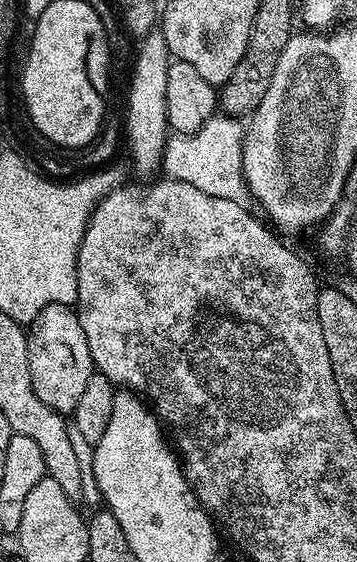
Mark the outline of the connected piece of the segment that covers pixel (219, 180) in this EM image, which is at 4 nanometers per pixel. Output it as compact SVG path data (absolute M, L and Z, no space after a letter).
M214 113L199 130L190 135L170 134L165 142L165 152L161 158L160 170L168 178L195 185L211 197L223 197L245 205L250 202L249 186L243 173L243 127L234 116Z

